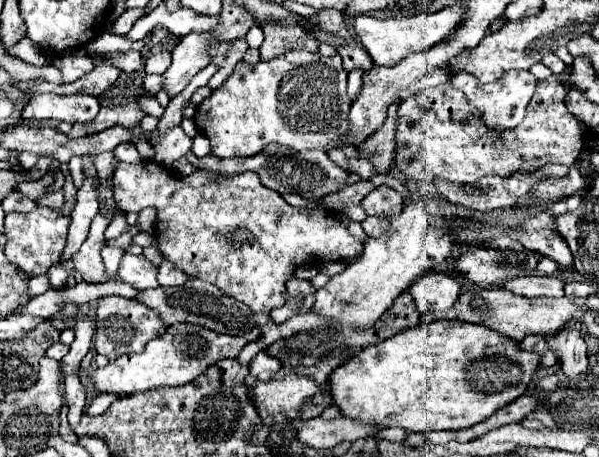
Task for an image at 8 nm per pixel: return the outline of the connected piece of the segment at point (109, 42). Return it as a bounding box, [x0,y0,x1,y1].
[85,30,153,54]

